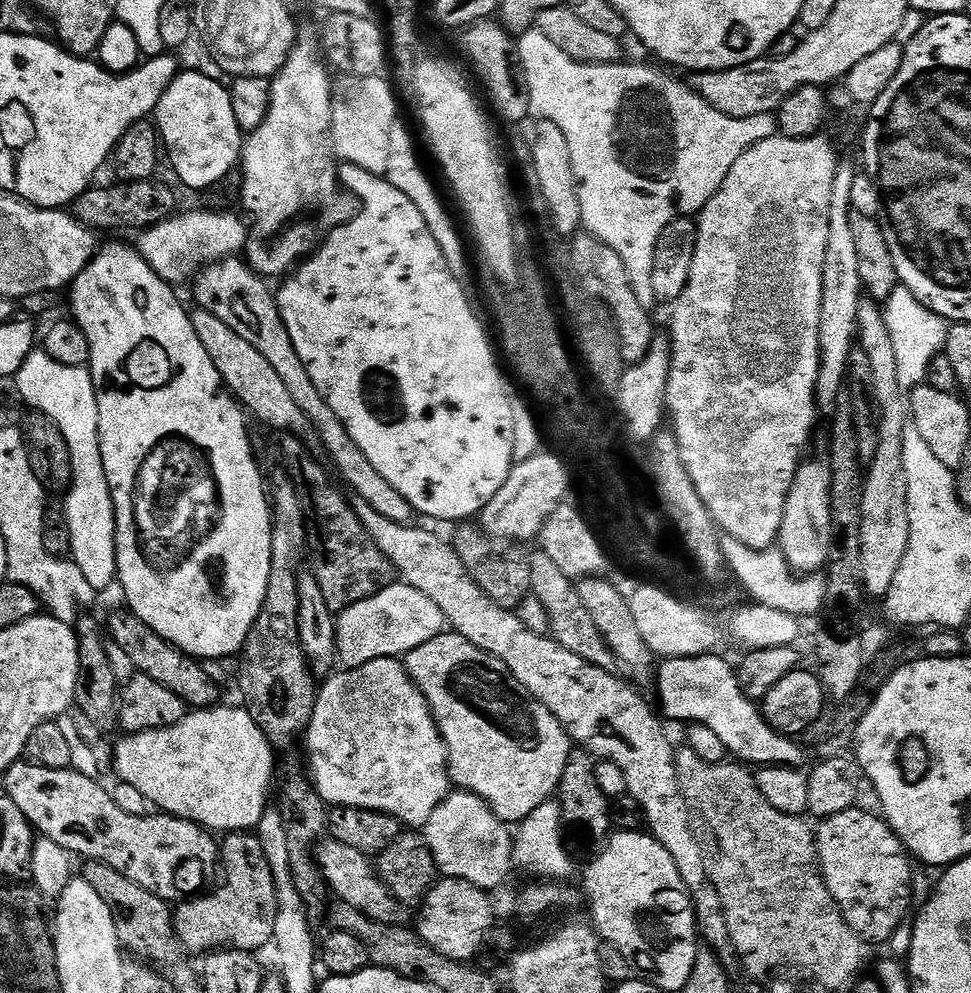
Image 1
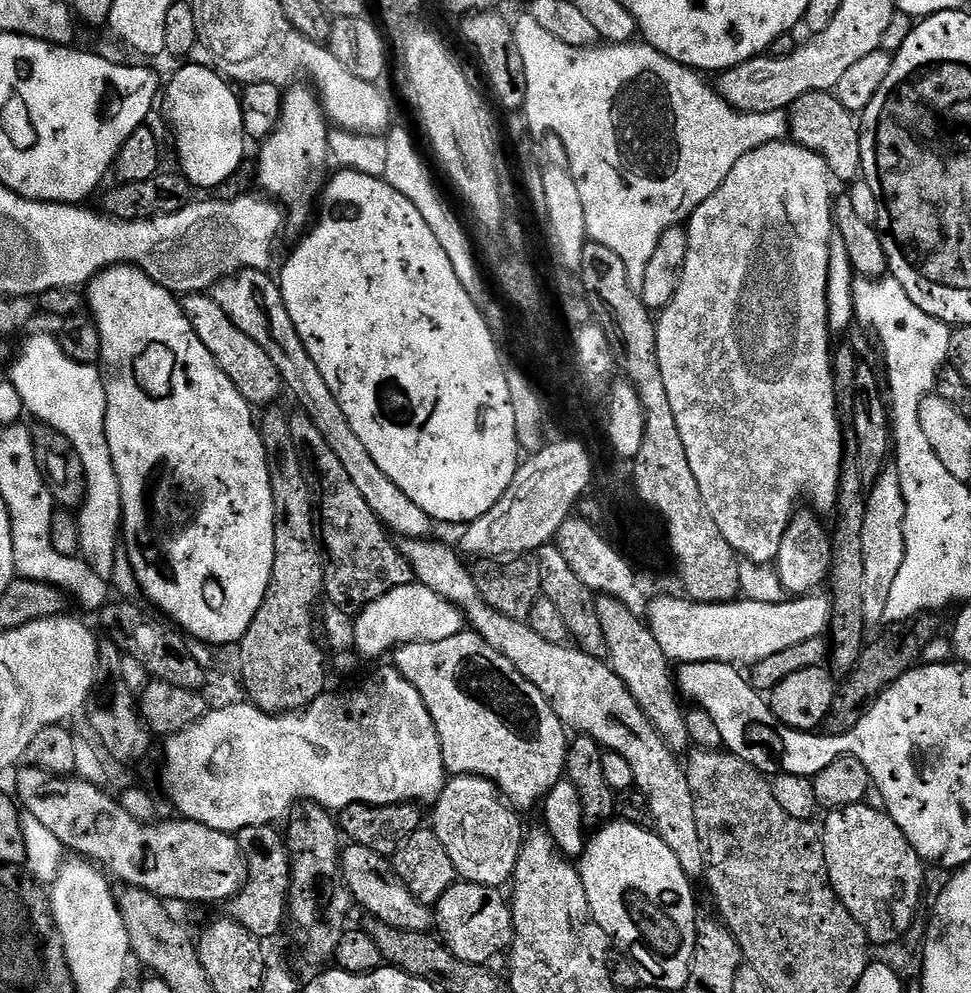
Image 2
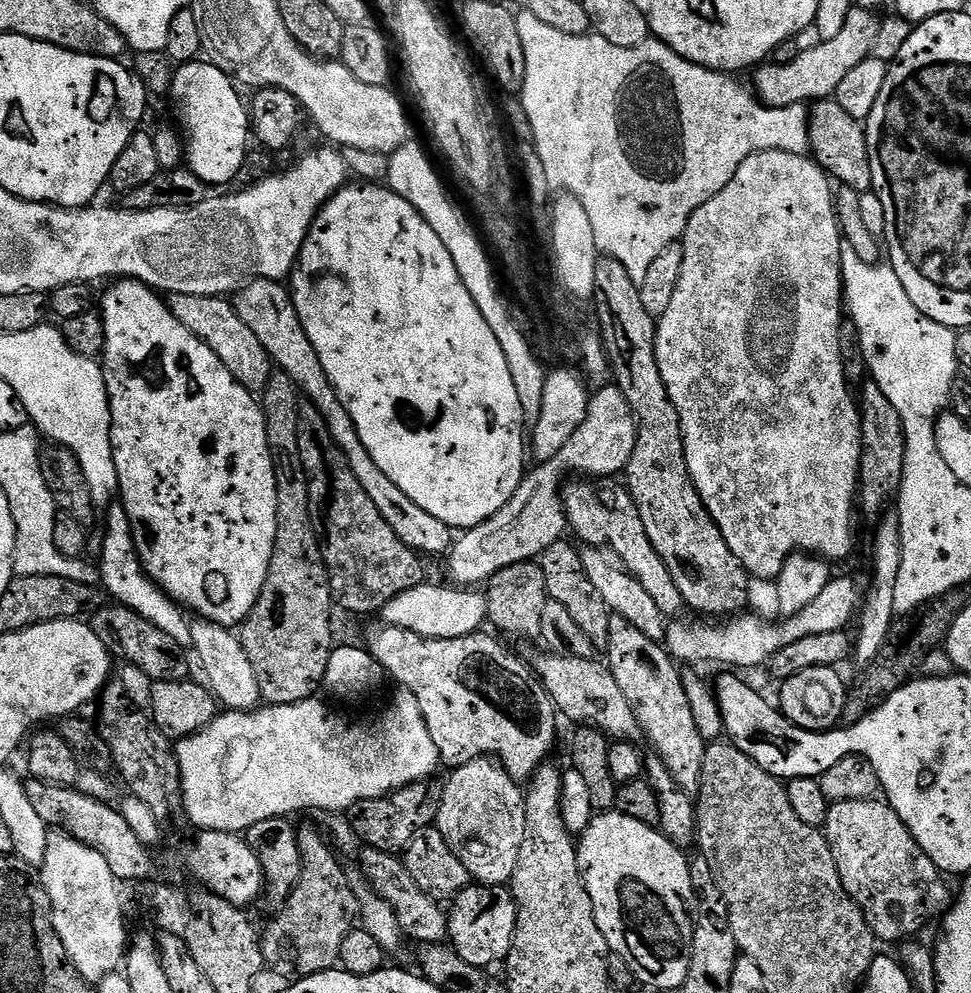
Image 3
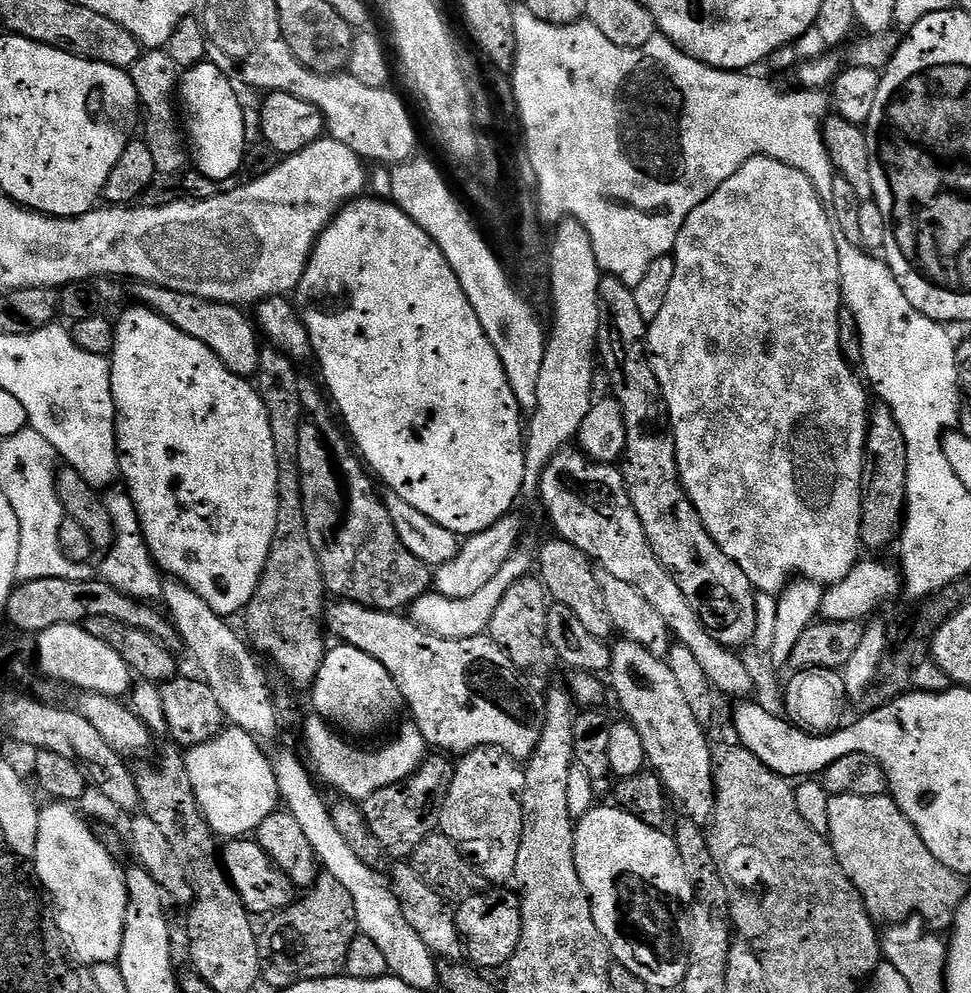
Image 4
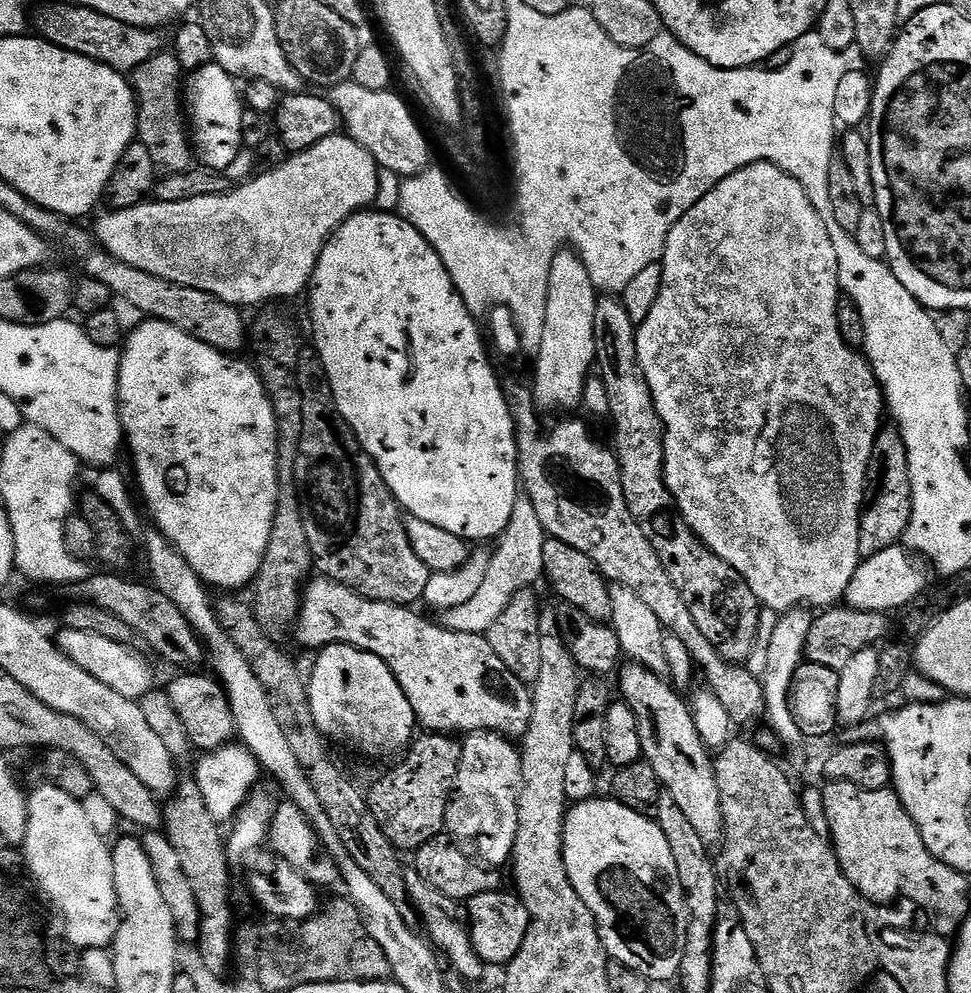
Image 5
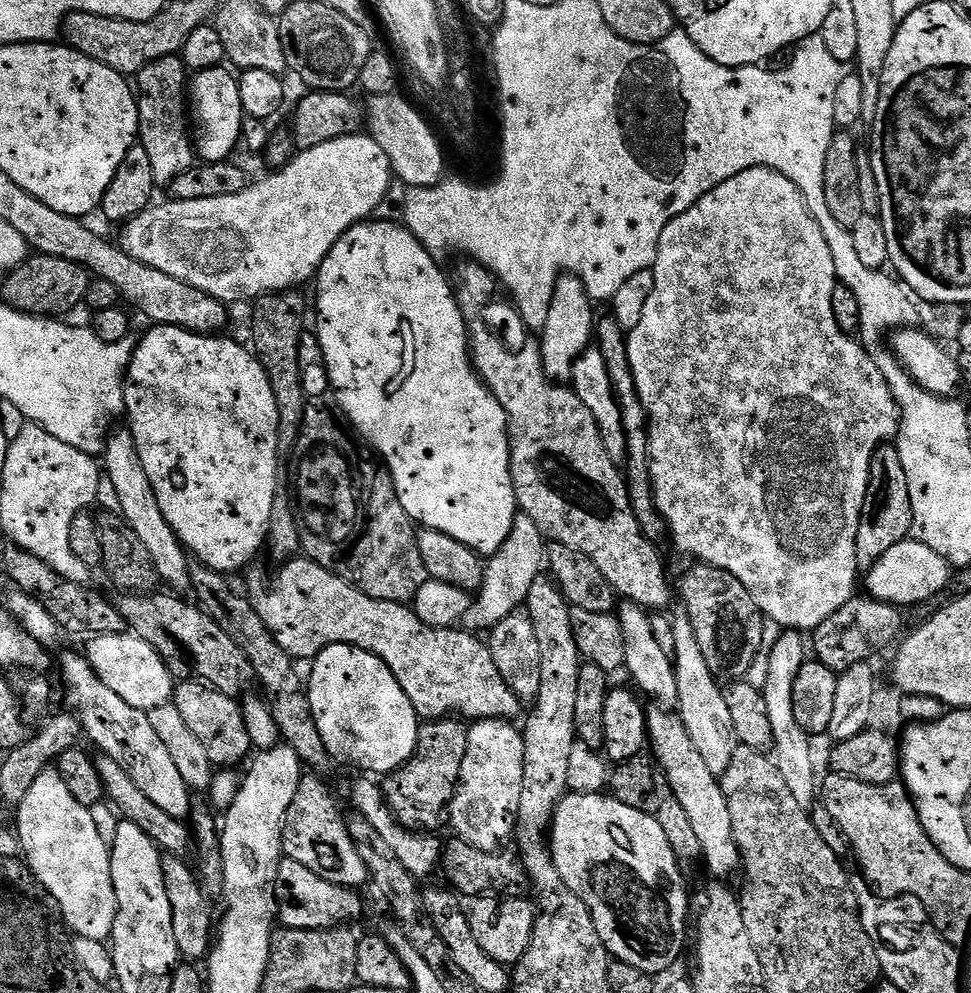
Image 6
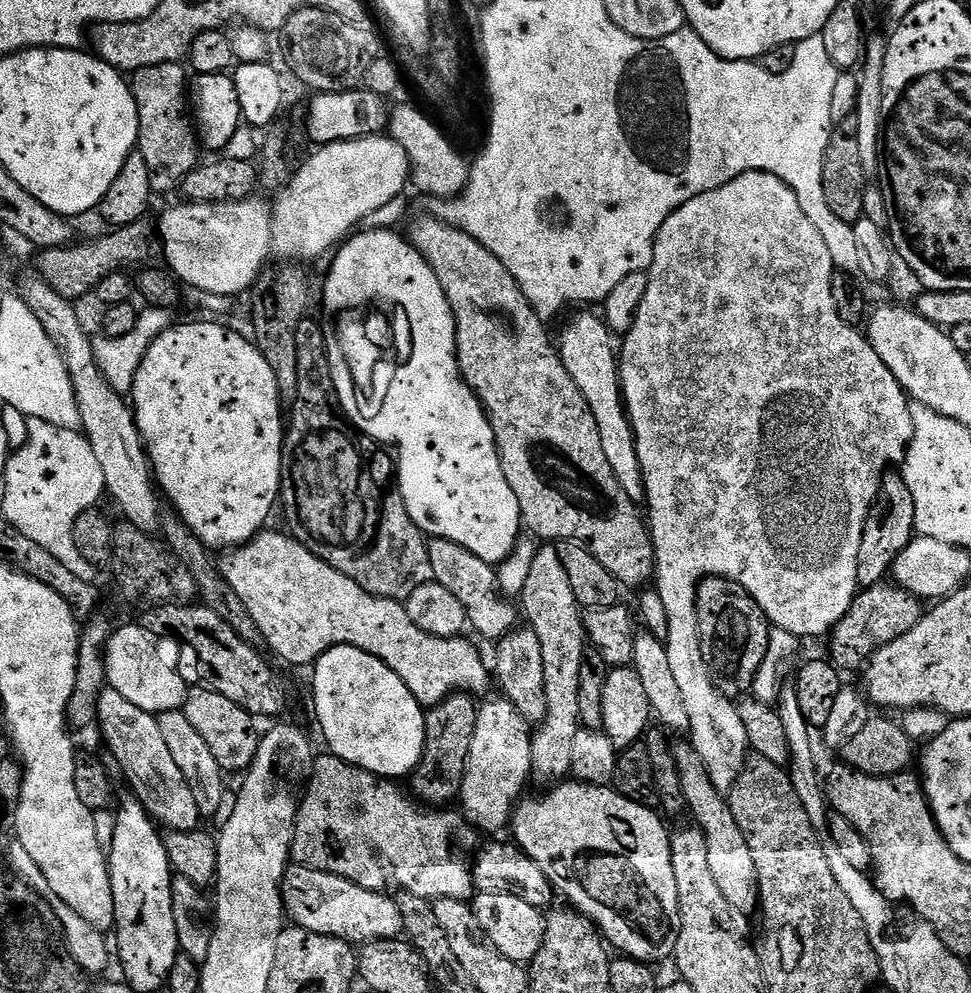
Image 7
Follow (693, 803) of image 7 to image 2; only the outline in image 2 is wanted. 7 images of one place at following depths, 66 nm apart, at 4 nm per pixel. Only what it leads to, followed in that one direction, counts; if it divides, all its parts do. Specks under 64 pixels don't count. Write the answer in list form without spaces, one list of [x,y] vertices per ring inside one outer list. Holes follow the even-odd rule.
[[[600,596],[596,601],[596,609],[602,622],[602,634],[606,634],[608,660],[612,669],[618,674],[618,678],[622,678],[630,694],[634,694],[638,706],[646,714],[654,730],[658,730],[660,737],[672,747],[673,752],[683,753],[690,744],[686,708],[683,708],[685,705],[670,671],[670,662],[666,654],[662,654],[662,646],[658,646],[652,629],[613,596]]]

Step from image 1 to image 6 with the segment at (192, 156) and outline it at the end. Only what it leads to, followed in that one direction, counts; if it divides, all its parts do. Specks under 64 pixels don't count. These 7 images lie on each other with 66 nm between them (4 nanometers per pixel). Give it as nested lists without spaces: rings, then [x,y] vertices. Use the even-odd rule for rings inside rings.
[[[221,66],[195,73],[190,80],[190,120],[194,125],[194,147],[203,163],[213,164],[229,159],[240,140],[246,117],[242,106],[240,81]]]

